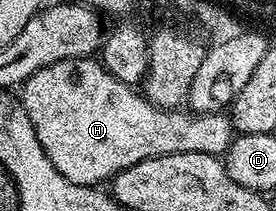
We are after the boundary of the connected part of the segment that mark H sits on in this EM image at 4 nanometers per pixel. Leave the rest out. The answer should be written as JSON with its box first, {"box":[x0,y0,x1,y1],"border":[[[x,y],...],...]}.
{"box":[18,56,234,186],"border":[[[79,56],[54,62],[25,80],[22,91],[18,98],[34,122],[46,158],[70,182],[96,186],[146,158],[175,152],[223,157],[232,145],[234,129],[224,112],[189,114],[159,108],[133,85],[118,82],[96,58]]]}

